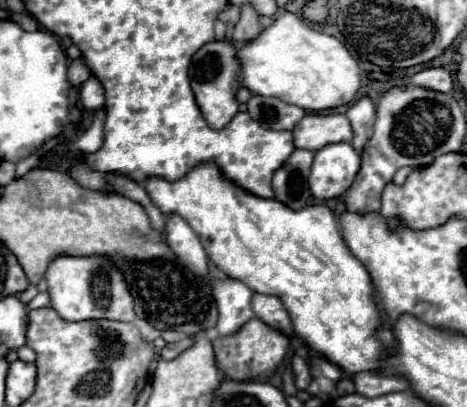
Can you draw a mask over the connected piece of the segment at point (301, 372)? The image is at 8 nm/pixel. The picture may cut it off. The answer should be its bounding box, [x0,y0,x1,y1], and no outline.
[292,355,310,389]

